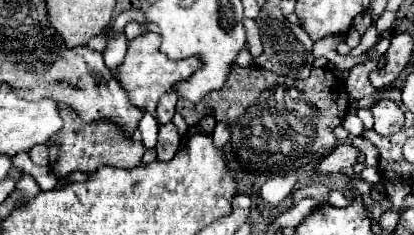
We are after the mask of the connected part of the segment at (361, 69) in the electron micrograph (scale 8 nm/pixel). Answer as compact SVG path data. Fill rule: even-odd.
M381 55L377 59L369 59L365 63L359 63L351 69L351 75L345 81L345 87L347 87L347 93L351 99L361 99L361 97L373 95L377 91L369 81L369 73L385 67L385 61L387 61L387 55Z

